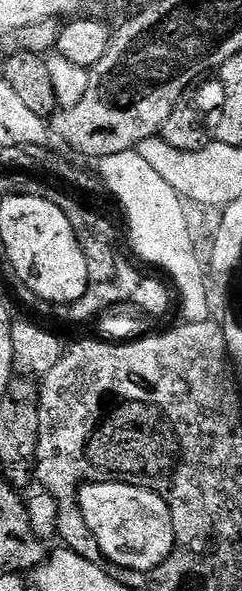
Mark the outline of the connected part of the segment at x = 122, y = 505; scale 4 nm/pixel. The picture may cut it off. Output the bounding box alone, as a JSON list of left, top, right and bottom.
[77,483,176,575]

